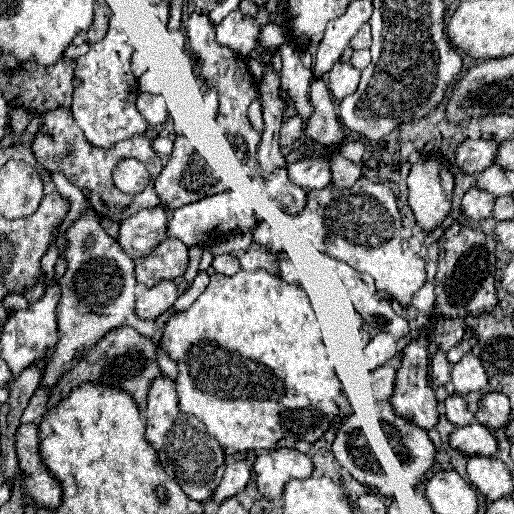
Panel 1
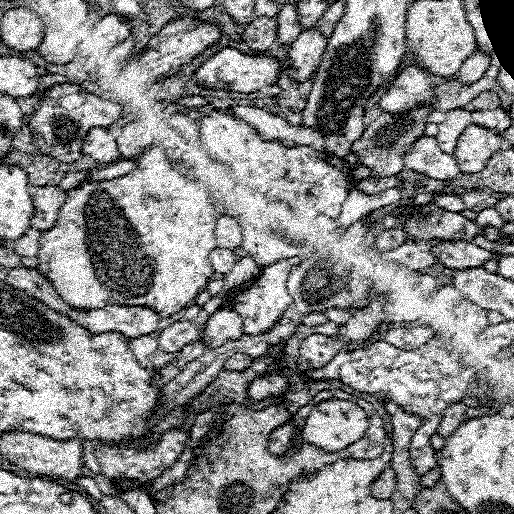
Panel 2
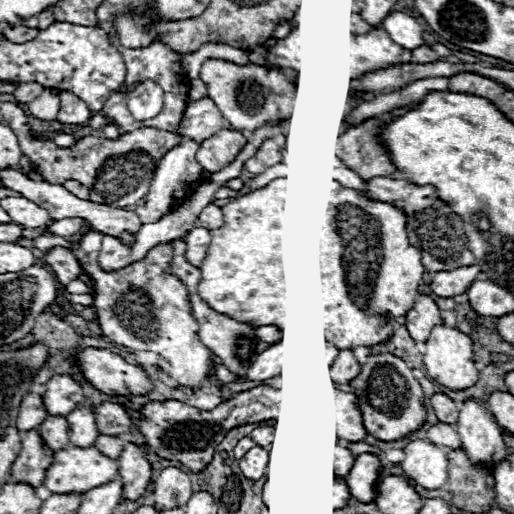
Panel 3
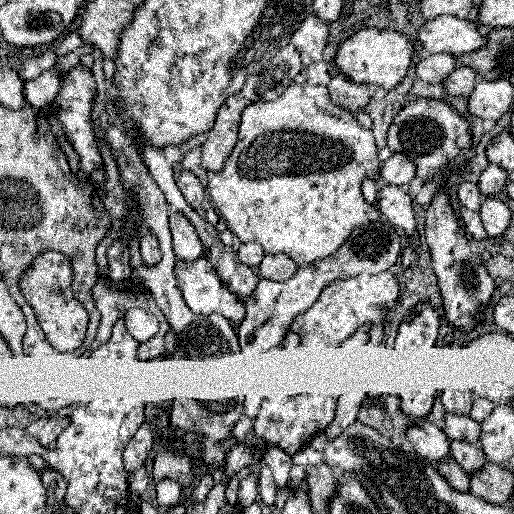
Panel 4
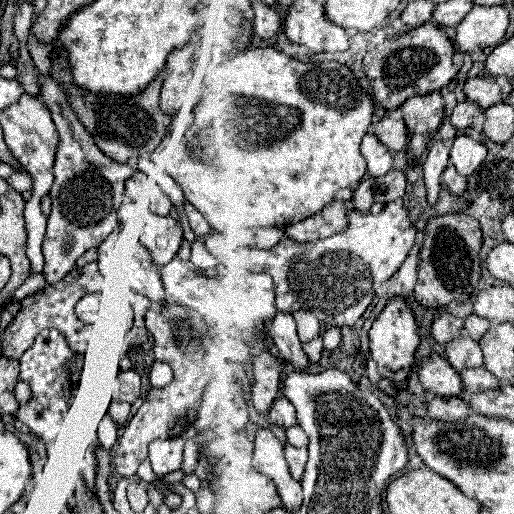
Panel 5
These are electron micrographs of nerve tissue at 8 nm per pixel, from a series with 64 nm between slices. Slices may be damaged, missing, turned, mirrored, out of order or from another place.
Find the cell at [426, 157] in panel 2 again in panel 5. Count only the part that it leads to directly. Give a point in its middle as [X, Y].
[283, 414]

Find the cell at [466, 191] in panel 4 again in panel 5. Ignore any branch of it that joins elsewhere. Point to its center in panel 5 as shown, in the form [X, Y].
[434, 165]

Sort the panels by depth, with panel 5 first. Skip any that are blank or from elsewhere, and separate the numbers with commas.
5, 1, 3, 4, 2

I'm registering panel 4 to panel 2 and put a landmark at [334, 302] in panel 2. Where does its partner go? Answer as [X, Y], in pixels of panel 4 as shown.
[183, 355]

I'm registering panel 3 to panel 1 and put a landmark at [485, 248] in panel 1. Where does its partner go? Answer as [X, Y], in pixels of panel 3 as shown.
[153, 447]

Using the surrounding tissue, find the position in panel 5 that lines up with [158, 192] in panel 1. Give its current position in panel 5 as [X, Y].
[144, 306]

